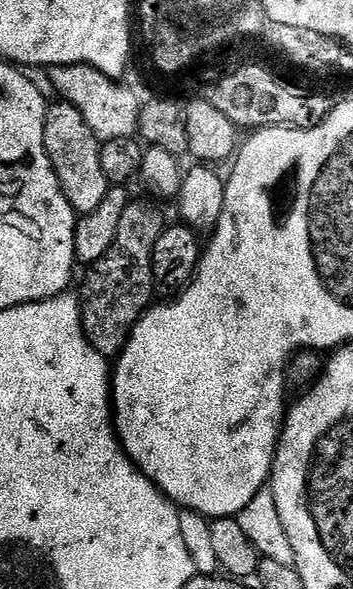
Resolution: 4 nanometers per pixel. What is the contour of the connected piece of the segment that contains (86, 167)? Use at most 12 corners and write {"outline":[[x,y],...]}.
{"outline":[[47,105],[46,154],[85,216],[110,187],[101,142],[74,106]]}

